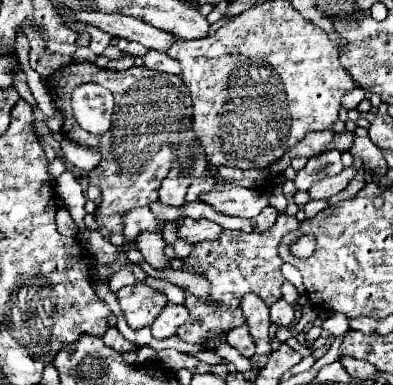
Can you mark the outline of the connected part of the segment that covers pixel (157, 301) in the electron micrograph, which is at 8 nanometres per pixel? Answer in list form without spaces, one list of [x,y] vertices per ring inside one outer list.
[[[138,281],[136,285],[122,287],[116,293],[116,297],[118,297],[124,317],[132,329],[152,325],[152,321],[156,319],[160,309],[164,309],[164,305],[168,303],[168,297],[164,293],[148,287],[142,281]]]

